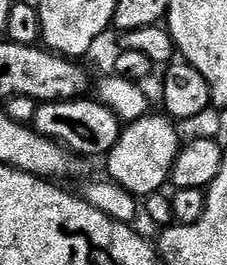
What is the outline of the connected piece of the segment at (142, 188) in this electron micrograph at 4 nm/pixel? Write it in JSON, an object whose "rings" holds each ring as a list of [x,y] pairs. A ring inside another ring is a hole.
{"rings":[[[149,114],[141,120],[133,120],[121,131],[118,142],[106,157],[108,163],[107,179],[122,186],[134,198],[147,198],[157,195],[163,184],[172,178],[172,168],[180,156],[182,132],[167,115]],[[176,127],[176,128],[175,128]]]}

